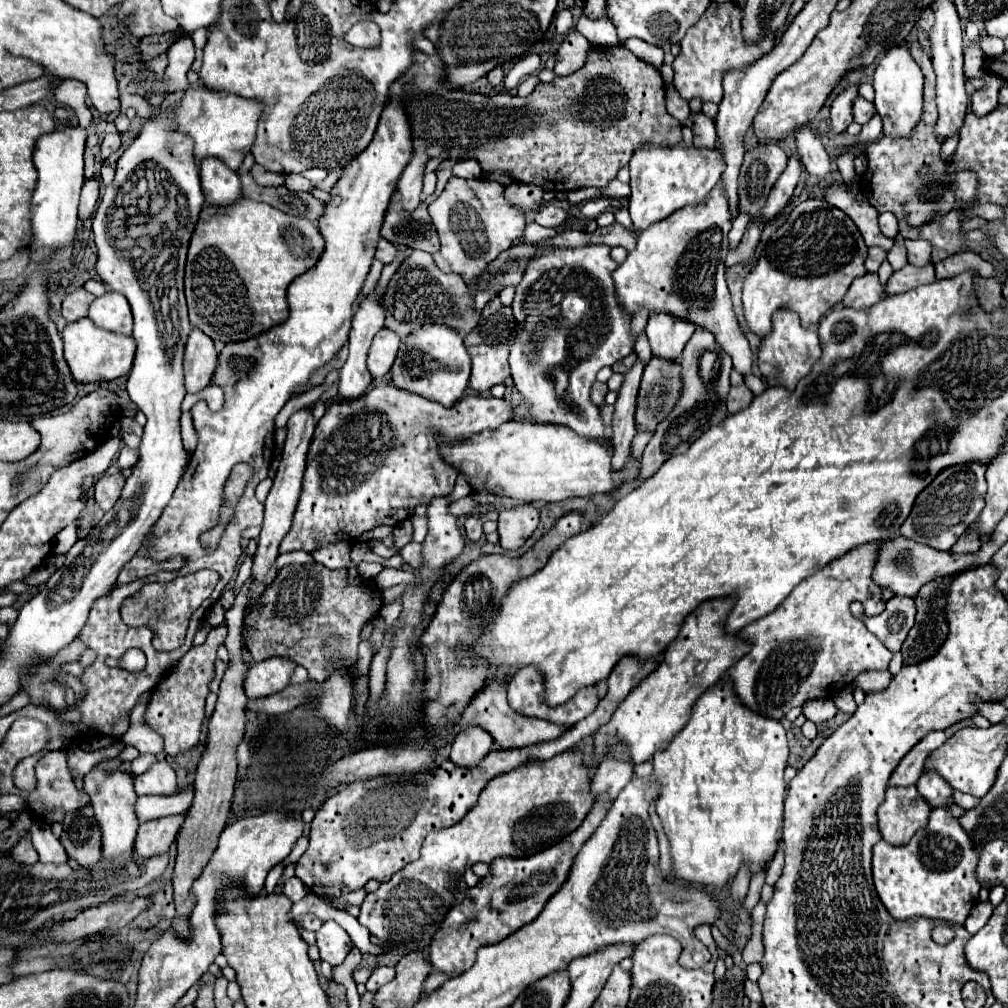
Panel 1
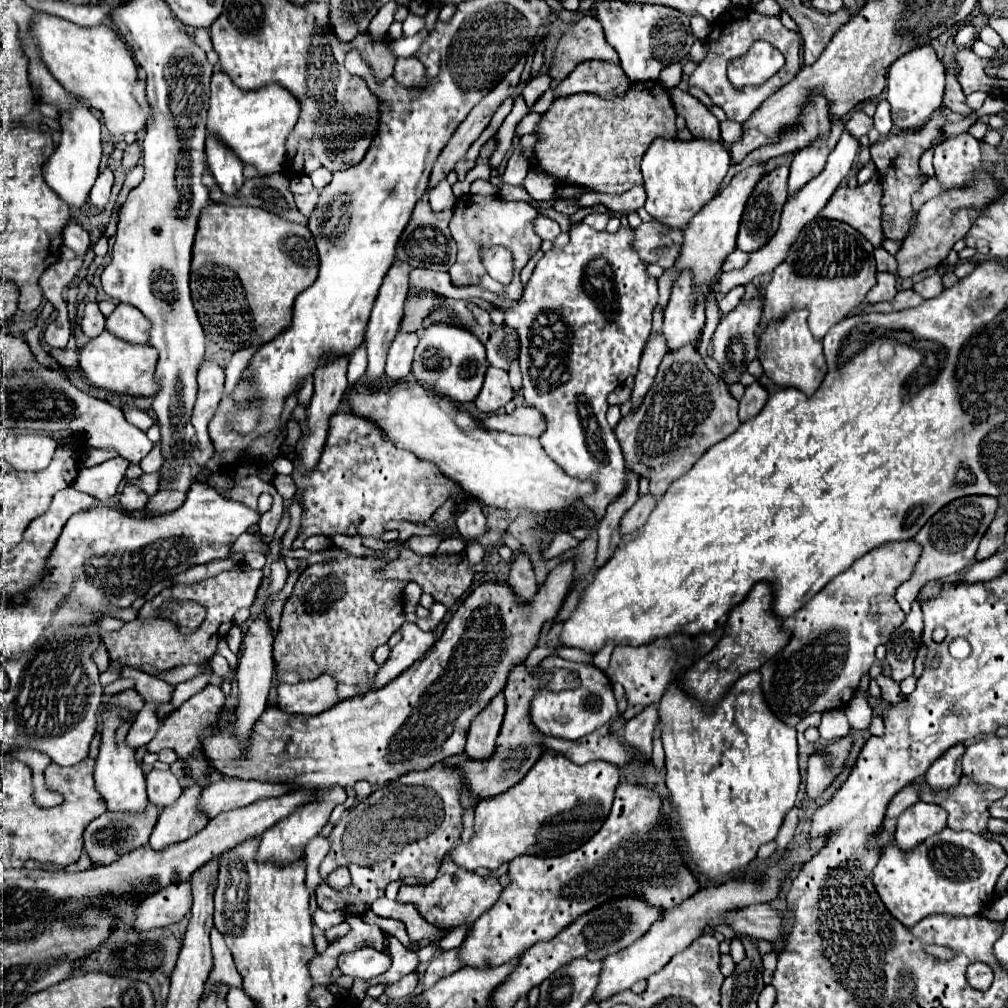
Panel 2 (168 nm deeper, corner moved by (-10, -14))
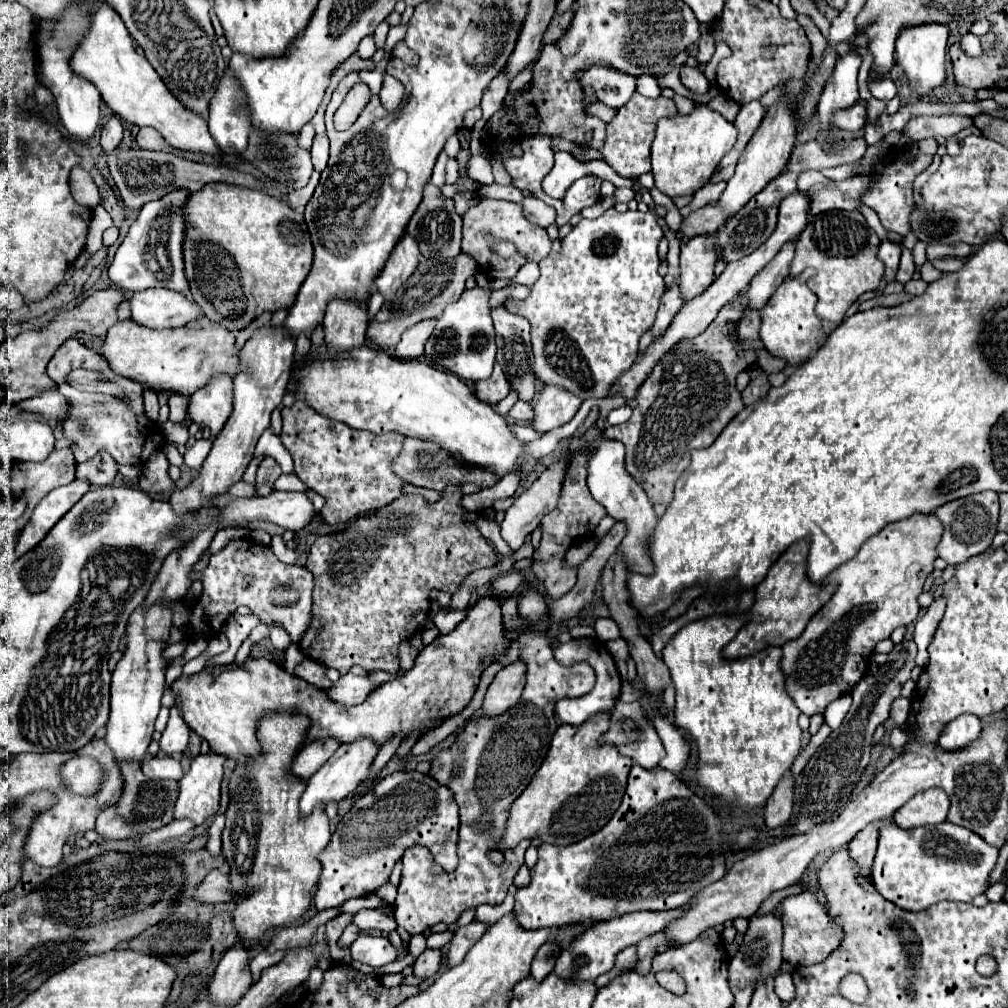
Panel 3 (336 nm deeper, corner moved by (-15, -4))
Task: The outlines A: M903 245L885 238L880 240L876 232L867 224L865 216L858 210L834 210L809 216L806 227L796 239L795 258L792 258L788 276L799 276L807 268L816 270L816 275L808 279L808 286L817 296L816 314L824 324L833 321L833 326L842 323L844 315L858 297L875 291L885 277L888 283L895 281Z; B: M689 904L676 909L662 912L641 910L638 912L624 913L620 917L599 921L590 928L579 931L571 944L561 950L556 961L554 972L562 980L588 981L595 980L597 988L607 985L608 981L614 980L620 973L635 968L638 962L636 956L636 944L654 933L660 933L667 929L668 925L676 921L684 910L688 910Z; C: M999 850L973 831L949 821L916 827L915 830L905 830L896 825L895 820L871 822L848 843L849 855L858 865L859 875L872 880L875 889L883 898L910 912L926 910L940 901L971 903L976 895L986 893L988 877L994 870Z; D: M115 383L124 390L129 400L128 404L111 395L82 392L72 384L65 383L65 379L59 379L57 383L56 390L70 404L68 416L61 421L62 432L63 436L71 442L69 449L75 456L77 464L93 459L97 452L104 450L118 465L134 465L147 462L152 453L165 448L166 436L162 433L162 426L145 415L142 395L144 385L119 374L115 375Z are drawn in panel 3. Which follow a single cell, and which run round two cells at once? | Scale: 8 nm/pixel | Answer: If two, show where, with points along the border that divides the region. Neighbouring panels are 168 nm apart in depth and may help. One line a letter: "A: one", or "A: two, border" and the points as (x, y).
A: two, border (881, 240), (876, 255), (884, 265), (884, 276)
B: two, border (635, 945), (623, 948), (615, 956), (613, 965), (608, 971), (599, 974), (593, 979)
C: two, border (874, 822), (873, 825), (877, 832), (877, 845), (870, 872), (872, 879)
D: one

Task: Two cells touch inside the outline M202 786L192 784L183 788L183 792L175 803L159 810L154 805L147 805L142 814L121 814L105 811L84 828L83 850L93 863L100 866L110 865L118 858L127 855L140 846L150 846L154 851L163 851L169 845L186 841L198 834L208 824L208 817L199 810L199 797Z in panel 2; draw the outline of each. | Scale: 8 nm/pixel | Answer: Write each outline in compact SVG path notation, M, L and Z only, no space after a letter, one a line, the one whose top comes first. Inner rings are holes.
M192 784L183 788L175 803L161 810L146 844L154 851L163 851L169 845L186 841L208 824L208 817L199 810L202 786Z
M152 804L147 805L146 811L142 814L121 814L106 810L84 828L83 850L90 856L93 863L98 863L100 866L110 865L130 851L148 843L159 812L160 810Z

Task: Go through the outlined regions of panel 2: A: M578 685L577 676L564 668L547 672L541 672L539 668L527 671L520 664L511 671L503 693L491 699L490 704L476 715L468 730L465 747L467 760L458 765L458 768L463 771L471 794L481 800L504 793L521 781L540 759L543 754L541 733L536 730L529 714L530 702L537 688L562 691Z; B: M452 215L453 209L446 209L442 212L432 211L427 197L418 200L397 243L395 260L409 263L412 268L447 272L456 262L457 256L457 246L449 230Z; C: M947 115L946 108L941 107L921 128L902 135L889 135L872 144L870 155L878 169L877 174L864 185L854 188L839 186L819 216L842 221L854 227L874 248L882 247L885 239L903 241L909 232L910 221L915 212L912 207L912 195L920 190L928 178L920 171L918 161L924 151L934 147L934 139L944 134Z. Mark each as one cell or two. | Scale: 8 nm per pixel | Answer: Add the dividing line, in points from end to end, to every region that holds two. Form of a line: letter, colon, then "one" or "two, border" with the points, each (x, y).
A: two, border (503, 693), (505, 710), (495, 740), (494, 750), (490, 756), (483, 760), (467, 760)
B: one
C: two, border (876, 174), (880, 177), (882, 191), (880, 225), (885, 238)

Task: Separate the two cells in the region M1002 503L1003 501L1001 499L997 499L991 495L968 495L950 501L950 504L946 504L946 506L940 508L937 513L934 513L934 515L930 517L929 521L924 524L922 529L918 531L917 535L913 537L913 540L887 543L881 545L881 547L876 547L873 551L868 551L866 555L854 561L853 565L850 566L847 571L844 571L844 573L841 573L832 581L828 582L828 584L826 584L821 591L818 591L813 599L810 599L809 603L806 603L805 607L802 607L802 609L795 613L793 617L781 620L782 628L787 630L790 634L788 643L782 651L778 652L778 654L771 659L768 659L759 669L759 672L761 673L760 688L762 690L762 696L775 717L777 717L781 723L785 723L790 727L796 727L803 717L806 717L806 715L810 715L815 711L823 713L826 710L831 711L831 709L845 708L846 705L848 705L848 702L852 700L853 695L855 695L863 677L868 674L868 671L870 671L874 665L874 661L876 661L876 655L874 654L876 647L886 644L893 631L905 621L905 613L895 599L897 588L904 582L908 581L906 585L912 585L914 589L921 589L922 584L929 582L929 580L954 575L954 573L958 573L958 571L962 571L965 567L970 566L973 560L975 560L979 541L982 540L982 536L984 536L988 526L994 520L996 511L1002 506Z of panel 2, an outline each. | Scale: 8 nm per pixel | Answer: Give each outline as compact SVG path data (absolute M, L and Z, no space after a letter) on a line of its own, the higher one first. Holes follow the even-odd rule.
M968 495L950 501L930 517L913 540L922 547L913 575L906 585L921 589L922 584L936 578L944 578L962 571L975 560L979 541L994 520L1003 501L991 495Z
M914 540L887 543L881 545L881 547L876 547L873 551L868 551L866 555L854 561L853 565L850 566L847 571L844 571L844 573L841 573L832 581L828 582L828 584L826 584L821 591L818 591L813 599L810 599L809 603L806 603L805 607L802 607L802 609L795 613L793 617L781 620L782 628L787 630L790 634L788 643L782 651L778 652L778 654L771 659L768 659L759 669L759 672L761 673L760 688L764 701L768 704L770 711L772 711L781 723L785 723L790 727L796 727L803 717L806 717L806 715L810 715L815 711L823 713L826 710L831 711L831 709L845 708L846 705L848 705L848 702L852 700L853 695L855 695L859 688L861 680L868 674L868 671L870 671L875 663L874 661L876 661L876 655L874 654L876 647L886 644L893 631L905 621L905 613L898 605L895 594L897 588L901 584L911 579L911 575L913 575L920 554L922 554L922 547Z

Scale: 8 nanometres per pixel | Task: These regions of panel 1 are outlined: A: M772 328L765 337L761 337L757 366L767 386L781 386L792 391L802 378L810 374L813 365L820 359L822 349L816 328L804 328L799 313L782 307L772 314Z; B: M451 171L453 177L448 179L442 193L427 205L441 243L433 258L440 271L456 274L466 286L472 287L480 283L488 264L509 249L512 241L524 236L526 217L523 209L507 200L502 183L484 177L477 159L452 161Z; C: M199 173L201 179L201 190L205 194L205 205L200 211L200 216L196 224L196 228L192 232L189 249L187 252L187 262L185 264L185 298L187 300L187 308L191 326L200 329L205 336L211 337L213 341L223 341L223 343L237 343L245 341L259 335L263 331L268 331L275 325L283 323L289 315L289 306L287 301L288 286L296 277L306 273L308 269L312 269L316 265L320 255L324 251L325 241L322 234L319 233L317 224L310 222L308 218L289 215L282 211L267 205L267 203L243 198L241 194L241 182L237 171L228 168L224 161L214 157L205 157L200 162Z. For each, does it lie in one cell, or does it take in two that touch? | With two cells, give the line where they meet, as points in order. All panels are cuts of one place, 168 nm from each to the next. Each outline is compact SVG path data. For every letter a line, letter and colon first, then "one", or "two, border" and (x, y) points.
A: one
B: two, border (453, 176), (460, 176), (462, 178), (483, 177)
C: two, border (242, 198), (240, 197), (223, 206), (205, 204)

